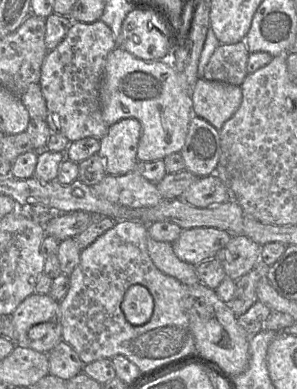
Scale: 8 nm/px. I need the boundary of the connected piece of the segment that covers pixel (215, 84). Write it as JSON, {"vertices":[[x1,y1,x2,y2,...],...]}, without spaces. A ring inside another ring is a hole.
{"vertices":[[200,77,192,89,192,102,193,115,205,119,220,130,240,107,242,89,240,86]]}

